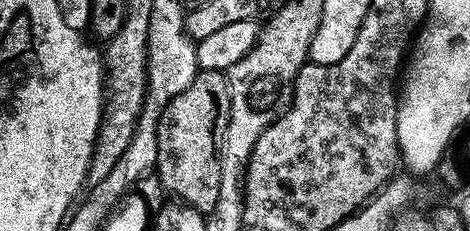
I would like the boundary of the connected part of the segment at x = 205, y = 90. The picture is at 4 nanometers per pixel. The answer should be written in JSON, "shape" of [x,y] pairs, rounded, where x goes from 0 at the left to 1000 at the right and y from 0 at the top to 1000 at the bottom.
{"shape":[[[430,303],[351,463],[334,550],[334,688],[330,732],[338,784],[387,883],[445,931],[470,844],[470,706],[462,580],[491,515],[487,359],[481,312]]]}

